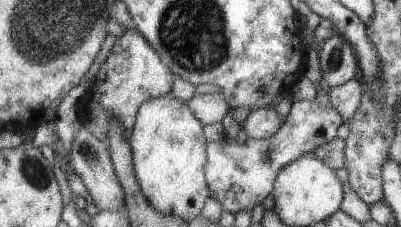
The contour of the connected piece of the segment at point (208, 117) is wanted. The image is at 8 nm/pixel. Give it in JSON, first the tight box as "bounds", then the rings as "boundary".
{"bounds":[186,89,230,125],"boundary":[[[204,89],[193,95],[193,98],[186,105],[205,125],[221,122],[230,109],[225,98],[219,96],[219,92]]]}

